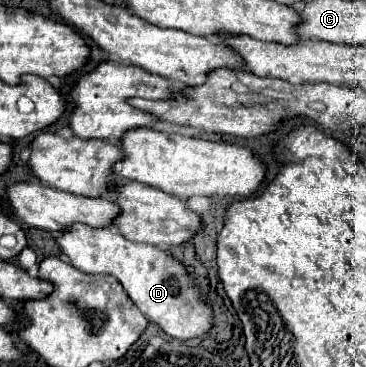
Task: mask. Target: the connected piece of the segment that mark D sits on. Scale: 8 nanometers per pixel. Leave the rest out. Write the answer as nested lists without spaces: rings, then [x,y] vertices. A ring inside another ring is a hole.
[[[71,226],[59,232],[55,242],[61,254],[65,254],[71,266],[75,266],[77,270],[85,274],[115,276],[123,284],[125,292],[139,306],[139,310],[147,316],[147,320],[159,324],[169,336],[189,340],[205,334],[211,328],[211,308],[195,290],[187,270],[165,250],[151,244],[131,242],[111,228],[91,230],[91,226]]]

